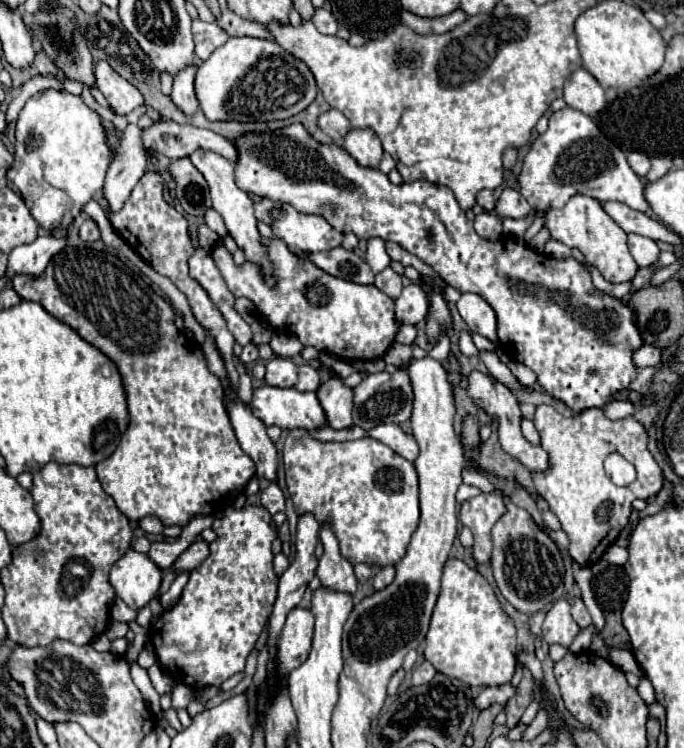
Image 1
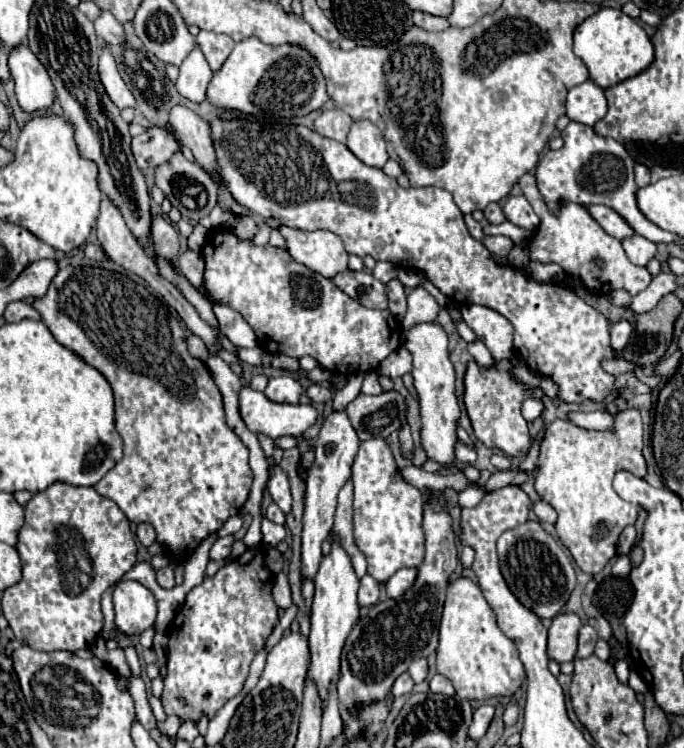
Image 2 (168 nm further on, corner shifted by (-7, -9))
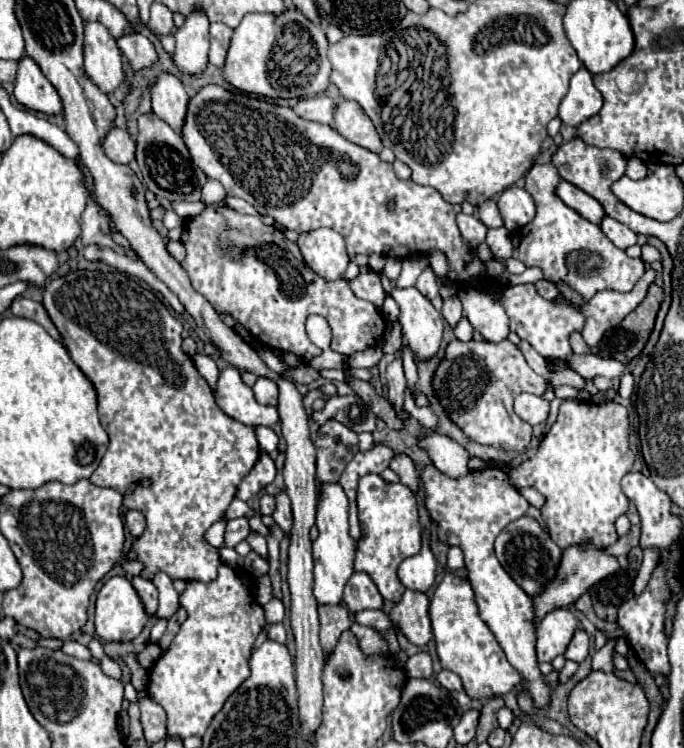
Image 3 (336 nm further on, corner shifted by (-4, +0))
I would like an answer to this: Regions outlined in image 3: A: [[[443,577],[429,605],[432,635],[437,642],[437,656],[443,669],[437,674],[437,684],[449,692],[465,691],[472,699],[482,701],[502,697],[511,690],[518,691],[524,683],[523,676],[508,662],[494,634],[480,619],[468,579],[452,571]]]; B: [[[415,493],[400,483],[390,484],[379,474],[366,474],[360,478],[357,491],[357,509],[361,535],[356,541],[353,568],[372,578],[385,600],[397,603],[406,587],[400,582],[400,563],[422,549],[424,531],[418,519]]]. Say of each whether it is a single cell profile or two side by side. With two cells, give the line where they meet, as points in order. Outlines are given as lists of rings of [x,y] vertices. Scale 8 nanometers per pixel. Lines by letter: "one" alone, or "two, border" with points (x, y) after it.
A: two, border (443, 669), (453, 671), (460, 678), (464, 690)
B: one

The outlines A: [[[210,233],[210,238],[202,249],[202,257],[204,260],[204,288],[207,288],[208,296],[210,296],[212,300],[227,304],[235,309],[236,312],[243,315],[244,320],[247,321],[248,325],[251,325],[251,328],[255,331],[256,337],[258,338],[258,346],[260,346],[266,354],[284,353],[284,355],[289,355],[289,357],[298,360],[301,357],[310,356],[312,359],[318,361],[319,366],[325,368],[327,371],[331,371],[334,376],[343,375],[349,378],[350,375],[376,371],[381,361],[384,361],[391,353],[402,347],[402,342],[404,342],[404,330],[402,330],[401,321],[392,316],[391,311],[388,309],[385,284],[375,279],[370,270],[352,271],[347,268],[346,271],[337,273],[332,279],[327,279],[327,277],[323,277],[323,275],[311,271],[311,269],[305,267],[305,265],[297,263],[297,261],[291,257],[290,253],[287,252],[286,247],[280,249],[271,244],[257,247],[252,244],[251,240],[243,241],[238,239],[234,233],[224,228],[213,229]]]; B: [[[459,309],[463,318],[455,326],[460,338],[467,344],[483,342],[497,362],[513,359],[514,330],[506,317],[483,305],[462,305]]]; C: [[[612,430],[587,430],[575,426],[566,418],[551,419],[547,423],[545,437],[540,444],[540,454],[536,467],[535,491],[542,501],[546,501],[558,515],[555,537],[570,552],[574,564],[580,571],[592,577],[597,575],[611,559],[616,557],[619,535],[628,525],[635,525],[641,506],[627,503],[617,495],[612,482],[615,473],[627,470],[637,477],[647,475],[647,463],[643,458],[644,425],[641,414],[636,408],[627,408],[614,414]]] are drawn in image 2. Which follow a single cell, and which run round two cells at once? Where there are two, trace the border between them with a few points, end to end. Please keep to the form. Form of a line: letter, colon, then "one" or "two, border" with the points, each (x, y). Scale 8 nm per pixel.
A: two, border (332, 279), (343, 291), (362, 304), (370, 308), (387, 308)
B: two, border (462, 319), (474, 332), (478, 340)
C: one

